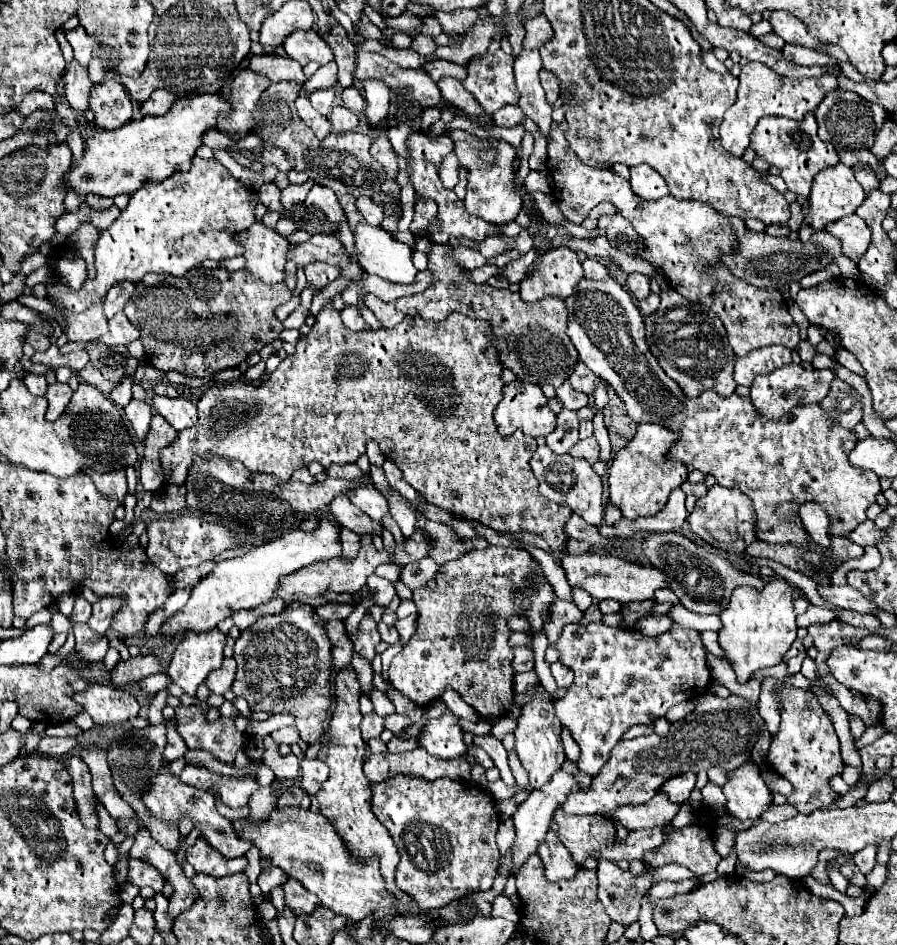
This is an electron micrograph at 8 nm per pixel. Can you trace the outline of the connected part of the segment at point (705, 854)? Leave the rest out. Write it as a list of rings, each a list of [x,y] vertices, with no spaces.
[[[665,826],[667,840],[663,846],[647,852],[645,862],[653,868],[677,862],[687,866],[695,876],[715,872],[721,862],[719,854],[713,848],[713,828],[711,826],[683,826],[673,828]]]

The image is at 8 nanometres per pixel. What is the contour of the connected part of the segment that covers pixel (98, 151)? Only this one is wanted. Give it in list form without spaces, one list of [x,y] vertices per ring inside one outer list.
[[[199,94],[191,98],[179,98],[175,100],[173,108],[165,116],[145,116],[137,122],[127,122],[121,128],[115,130],[103,130],[97,128],[93,136],[87,138],[85,156],[73,164],[73,168],[67,172],[65,184],[69,190],[75,190],[81,196],[97,194],[97,196],[119,196],[119,194],[133,194],[147,182],[163,182],[175,172],[185,172],[191,166],[191,158],[195,156],[195,150],[203,146],[203,134],[209,130],[217,130],[217,116],[221,112],[229,112],[231,104],[219,94]]]

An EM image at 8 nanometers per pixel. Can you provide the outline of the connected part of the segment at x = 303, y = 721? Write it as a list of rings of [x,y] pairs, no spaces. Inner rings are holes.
[[[295,602],[281,614],[259,618],[253,626],[241,632],[239,640],[235,640],[233,658],[237,662],[237,678],[231,690],[235,696],[243,696],[253,712],[293,714],[299,736],[313,744],[325,730],[333,700],[329,686],[333,672],[331,650],[333,644],[327,638],[325,624],[317,616],[315,606]]]

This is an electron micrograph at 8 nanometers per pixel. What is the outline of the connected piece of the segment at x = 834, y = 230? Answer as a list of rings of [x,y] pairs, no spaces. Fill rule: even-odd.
[[[857,214],[841,218],[839,222],[833,222],[831,226],[827,226],[827,232],[841,242],[843,252],[849,254],[849,260],[853,260],[855,264],[867,252],[871,242],[871,230]]]

